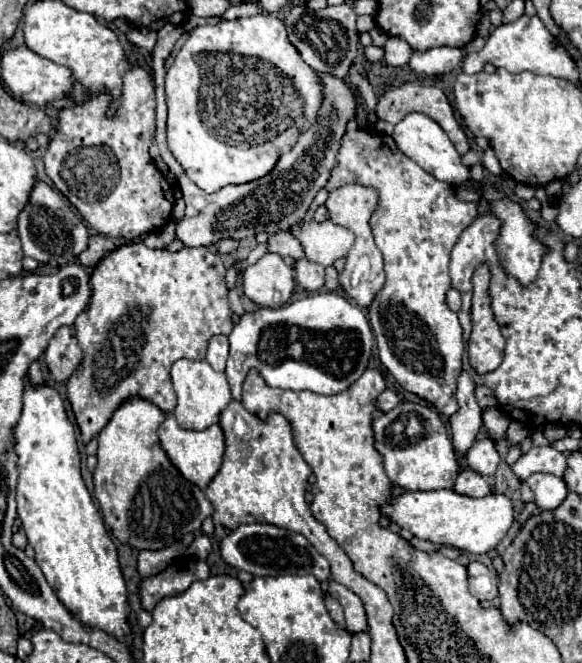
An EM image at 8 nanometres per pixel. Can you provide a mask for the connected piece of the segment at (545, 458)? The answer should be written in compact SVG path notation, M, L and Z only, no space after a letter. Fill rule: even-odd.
M532 446L512 464L512 470L520 480L526 480L534 472L548 472L560 478L566 470L566 458L552 446Z

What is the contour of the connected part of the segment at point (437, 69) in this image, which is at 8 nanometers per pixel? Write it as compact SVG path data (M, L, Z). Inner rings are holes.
M430 48L426 52L412 52L408 66L416 74L448 74L462 64L462 52L458 48Z

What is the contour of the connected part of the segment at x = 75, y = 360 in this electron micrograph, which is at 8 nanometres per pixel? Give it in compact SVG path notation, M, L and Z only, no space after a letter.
M62 326L54 334L44 352L44 360L56 382L66 382L72 376L72 372L82 360L82 350L78 346L76 332L72 326Z

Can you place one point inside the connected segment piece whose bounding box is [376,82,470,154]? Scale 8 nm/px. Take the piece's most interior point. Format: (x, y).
(400, 99)

